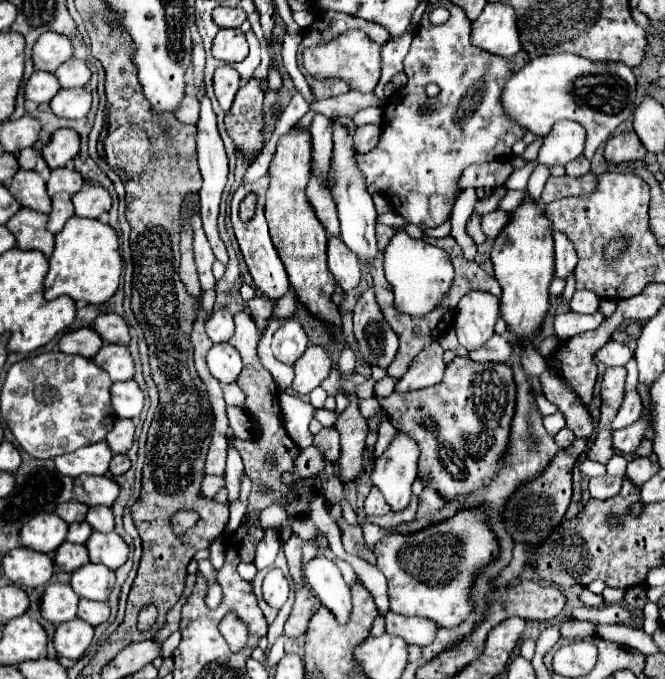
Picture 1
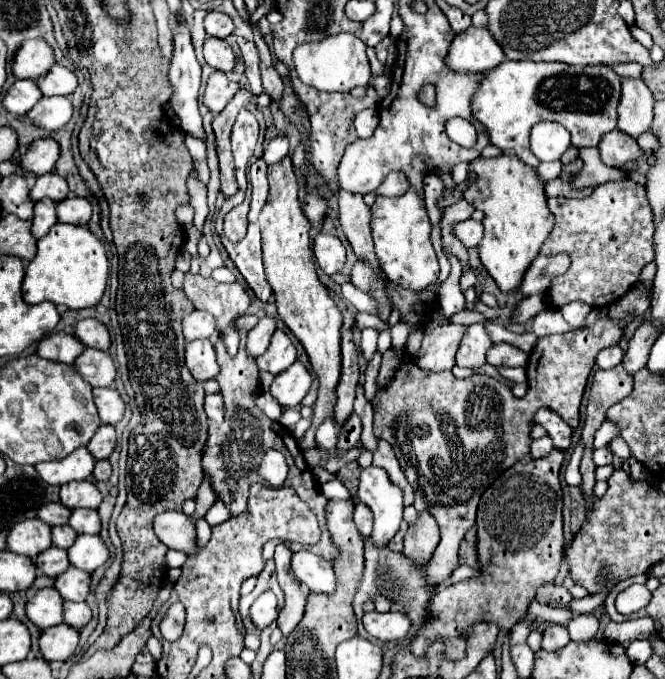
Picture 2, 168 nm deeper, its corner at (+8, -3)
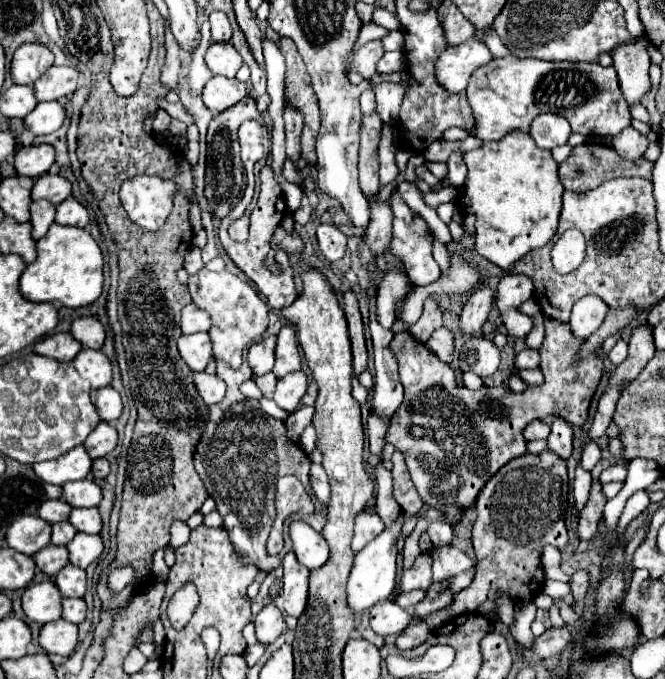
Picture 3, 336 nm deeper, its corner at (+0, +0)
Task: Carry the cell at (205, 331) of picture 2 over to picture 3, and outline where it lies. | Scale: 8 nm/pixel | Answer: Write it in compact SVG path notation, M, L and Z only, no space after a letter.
M186 304L182 310L182 320L180 320L180 328L182 334L194 334L194 332L208 332L212 326L210 316L200 310L196 304Z

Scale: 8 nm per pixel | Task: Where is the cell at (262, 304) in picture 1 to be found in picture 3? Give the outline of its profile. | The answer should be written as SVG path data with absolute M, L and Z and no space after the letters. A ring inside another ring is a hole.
M206 268L190 276L188 290L190 290L192 302L210 314L212 328L208 330L208 334L212 340L212 356L228 362L228 366L232 368L238 368L242 364L244 346L264 338L270 310L268 304L260 298L248 282L240 280L238 276L228 272L210 272ZM208 274L218 274L218 276L208 276Z

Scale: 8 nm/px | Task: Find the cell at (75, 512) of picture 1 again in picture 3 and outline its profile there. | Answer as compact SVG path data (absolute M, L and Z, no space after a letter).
M48 500L48 502L44 502L44 504L40 506L38 516L40 516L42 520L54 524L54 522L60 522L60 520L68 520L70 510L72 510L72 506L66 504L64 500Z

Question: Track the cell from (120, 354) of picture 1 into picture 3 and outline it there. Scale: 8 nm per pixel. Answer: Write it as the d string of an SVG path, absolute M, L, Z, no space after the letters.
M82 348L72 360L72 366L90 382L92 388L104 388L112 382L112 366L102 350Z

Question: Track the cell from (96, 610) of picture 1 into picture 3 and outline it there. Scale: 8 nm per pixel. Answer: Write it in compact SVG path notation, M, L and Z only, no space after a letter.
M64 598L62 600L62 618L80 624L86 618L86 602L82 598Z

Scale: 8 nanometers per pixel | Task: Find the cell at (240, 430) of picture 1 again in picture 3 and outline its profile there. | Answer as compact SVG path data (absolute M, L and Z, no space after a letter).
M192 372L194 376L194 382L196 382L196 390L200 394L200 398L210 406L210 404L216 404L224 398L224 392L226 392L226 386L220 378L208 374L208 372Z

